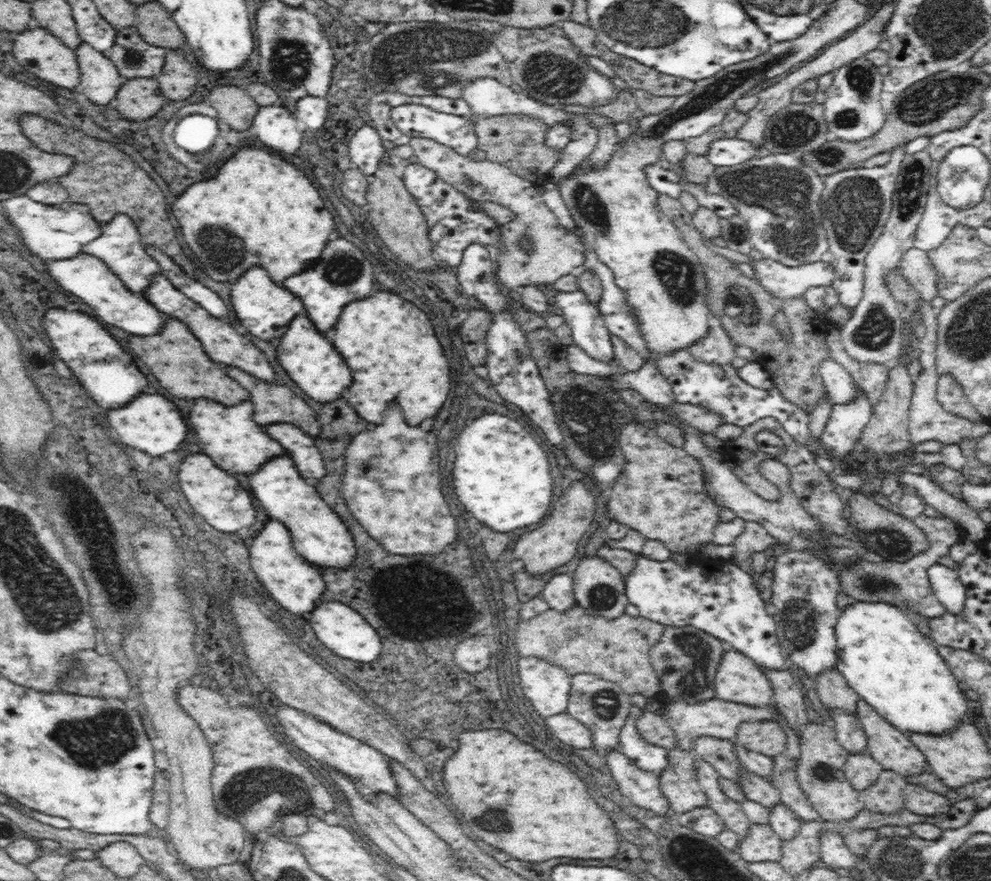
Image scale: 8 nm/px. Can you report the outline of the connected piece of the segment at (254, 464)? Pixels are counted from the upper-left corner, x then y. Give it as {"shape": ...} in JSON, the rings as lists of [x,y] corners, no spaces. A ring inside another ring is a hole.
{"shape":[[[196,400],[196,402],[194,402],[194,408],[192,408],[192,412],[190,412],[188,416],[190,416],[188,420],[190,420],[192,428],[196,430],[200,442],[202,442],[202,450],[204,450],[220,468],[224,468],[224,470],[228,470],[228,472],[234,472],[234,474],[254,474],[254,472],[258,472],[270,458],[280,456],[280,454],[284,455],[284,448],[282,448],[276,440],[272,440],[272,438],[262,430],[262,426],[258,426],[258,424],[252,420],[252,416],[254,416],[254,406],[252,406],[250,402],[238,404],[238,406],[222,406],[222,404],[214,402],[214,400]]]}

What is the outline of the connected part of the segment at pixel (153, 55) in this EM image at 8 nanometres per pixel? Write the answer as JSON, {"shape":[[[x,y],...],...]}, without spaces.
{"shape":[[[132,25],[117,30],[114,46],[107,57],[127,79],[152,78],[162,72],[168,51],[144,41]]]}

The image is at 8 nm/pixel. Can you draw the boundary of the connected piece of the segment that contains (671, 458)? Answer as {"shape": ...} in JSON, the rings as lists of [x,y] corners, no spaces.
{"shape":[[[632,422],[622,427],[619,445],[625,458],[621,473],[612,482],[610,501],[607,503],[608,516],[612,520],[625,524],[630,529],[642,533],[647,540],[659,540],[671,553],[688,554],[696,558],[696,550],[704,544],[713,542],[714,531],[720,522],[720,510],[712,498],[707,496],[702,465],[688,454],[683,447],[677,448],[658,437],[656,430]]]}

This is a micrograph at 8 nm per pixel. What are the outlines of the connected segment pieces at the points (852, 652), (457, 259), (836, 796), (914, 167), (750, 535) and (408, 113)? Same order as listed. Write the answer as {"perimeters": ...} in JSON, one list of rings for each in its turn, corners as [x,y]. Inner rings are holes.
{"perimeters":[[[[855,602],[851,606],[846,606],[840,618],[838,618],[835,628],[835,637],[837,638],[838,652],[838,662],[836,662],[836,666],[840,673],[844,675],[848,686],[851,686],[864,701],[872,706],[872,708],[876,709],[876,712],[898,731],[904,734],[938,734],[942,736],[942,734],[954,730],[958,724],[962,724],[965,716],[964,713],[967,710],[966,703],[968,700],[964,697],[964,693],[962,692],[962,688],[958,685],[958,681],[956,681],[954,675],[949,671],[948,665],[946,665],[946,662],[938,653],[938,649],[934,648],[934,646],[930,646],[930,638],[920,633],[917,626],[908,618],[905,610],[893,604],[887,604],[886,602]]],[[[420,163],[409,164],[404,170],[403,182],[424,213],[432,241],[433,258],[438,262],[446,262],[452,268],[460,266],[466,248],[471,245],[502,248],[500,224],[484,210],[474,209],[474,201],[468,195],[444,182],[434,171]]],[[[809,723],[799,738],[800,751],[796,760],[796,779],[809,798],[810,804],[824,821],[844,822],[856,818],[864,809],[859,791],[845,777],[843,768],[849,752],[838,742],[832,725]]],[[[926,150],[908,154],[902,160],[888,222],[865,257],[863,297],[858,306],[854,308],[848,322],[843,324],[840,330],[835,331],[842,347],[846,349],[850,357],[858,361],[884,363],[902,355],[904,327],[902,327],[903,320],[900,317],[900,305],[888,289],[885,278],[890,270],[899,266],[900,258],[910,248],[915,248],[918,223],[922,218],[927,196],[932,186],[931,160]]],[[[745,521],[745,527],[734,540],[735,552],[732,554],[731,560],[746,572],[752,572],[752,554],[766,550],[774,540],[768,537],[766,530],[757,522]]],[[[421,104],[395,106],[391,118],[409,137],[434,140],[462,156],[477,149],[477,135],[467,118],[437,112]]]]}

